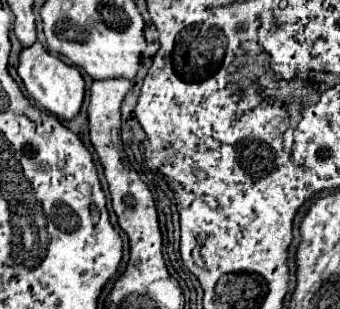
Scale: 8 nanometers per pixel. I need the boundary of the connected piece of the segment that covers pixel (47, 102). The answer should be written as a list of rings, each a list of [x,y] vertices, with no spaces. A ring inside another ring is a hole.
[[[39,40],[21,50],[17,74],[23,80],[27,94],[35,102],[39,102],[45,110],[55,114],[57,118],[71,120],[79,114],[79,108],[83,104],[83,96],[85,96],[85,82],[83,82],[81,72],[75,66],[69,66],[63,60],[59,60],[57,56],[53,56],[51,52],[47,52]]]

